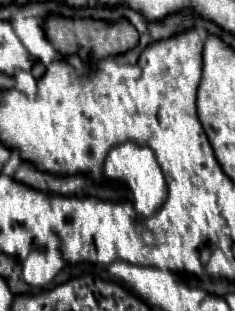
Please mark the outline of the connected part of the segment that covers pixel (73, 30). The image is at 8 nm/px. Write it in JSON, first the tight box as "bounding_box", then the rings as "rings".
{"bounding_box":[45,16,139,58],"rings":[[[47,16],[45,18],[45,36],[53,44],[55,50],[61,54],[81,54],[81,56],[95,56],[105,58],[113,54],[121,54],[129,48],[133,48],[139,42],[139,32],[135,26],[121,18],[117,22],[105,22],[95,18],[65,18],[65,16]]]}

